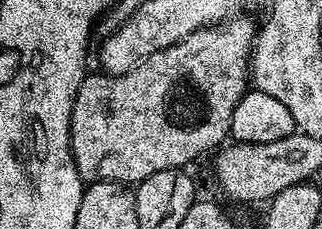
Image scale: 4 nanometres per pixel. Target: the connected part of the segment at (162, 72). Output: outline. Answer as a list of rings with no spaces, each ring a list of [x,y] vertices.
[[[228,17],[221,23],[197,29],[193,33],[189,33],[189,37],[185,37],[179,43],[169,45],[165,49],[145,57],[145,61],[141,61],[133,69],[129,69],[129,73],[121,73],[120,75],[108,75],[106,73],[95,75],[95,73],[91,73],[81,81],[71,110],[71,152],[77,165],[77,173],[82,179],[88,184],[122,183],[124,185],[138,185],[144,183],[149,177],[153,177],[153,173],[158,171],[174,171],[186,168],[188,166],[186,163],[193,162],[198,155],[203,155],[206,151],[211,150],[211,152],[214,152],[228,142],[231,134],[233,109],[237,109],[237,101],[241,101],[241,97],[246,95],[249,90],[249,60],[257,34],[256,20],[239,18]]]

